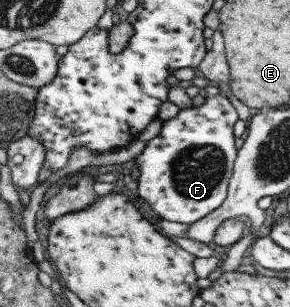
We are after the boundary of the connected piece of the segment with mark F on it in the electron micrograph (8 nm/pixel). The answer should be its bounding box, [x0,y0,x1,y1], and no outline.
[133,92,237,224]

